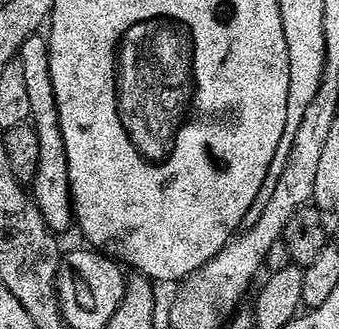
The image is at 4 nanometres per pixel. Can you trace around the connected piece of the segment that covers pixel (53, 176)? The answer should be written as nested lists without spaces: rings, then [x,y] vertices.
[[[42,32],[29,35],[29,39],[21,43],[17,60],[21,63],[25,74],[25,88],[31,108],[29,121],[37,131],[37,144],[41,146],[41,155],[37,159],[37,171],[33,182],[33,200],[51,230],[60,231],[59,229],[67,229],[70,225],[72,228],[71,180],[67,174],[63,132],[59,126],[57,103],[53,95],[53,79],[49,75],[49,47],[46,36]]]

